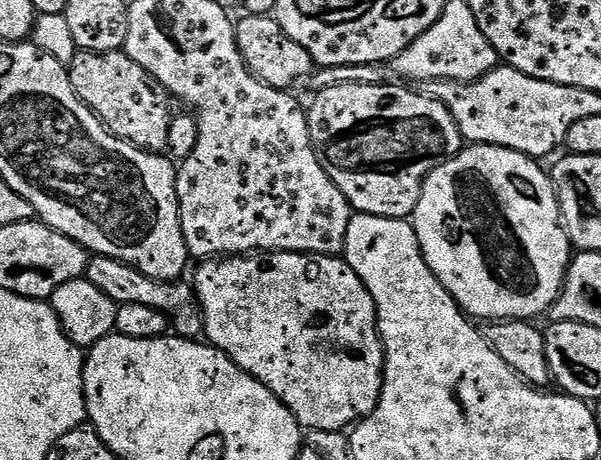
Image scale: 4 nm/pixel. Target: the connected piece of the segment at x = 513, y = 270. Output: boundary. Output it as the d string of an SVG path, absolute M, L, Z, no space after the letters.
M465 146L452 159L445 159L439 167L426 177L422 193L418 197L416 211L410 217L410 222L416 229L416 236L420 242L420 248L424 254L424 260L430 265L430 269L438 277L438 281L452 296L456 298L456 304L460 310L473 320L495 321L498 319L522 319L525 321L535 320L535 315L551 312L554 301L560 295L564 284L564 278L568 267L572 263L574 248L568 234L564 231L564 225L560 221L560 206L556 196L556 187L552 183L549 172L540 168L541 164L522 152L512 151L509 148L496 146Z

